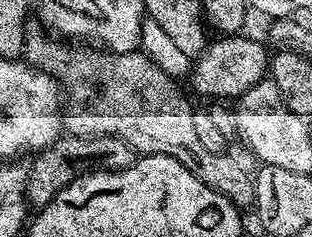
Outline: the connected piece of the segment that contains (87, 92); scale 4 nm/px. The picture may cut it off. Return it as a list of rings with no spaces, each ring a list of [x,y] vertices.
[[[29,35],[24,41],[22,56],[33,68],[56,81],[66,105],[62,124],[71,135],[114,136],[140,156],[169,156],[182,162],[210,190],[218,190],[230,198],[237,208],[253,207],[256,199],[253,173],[247,172],[232,154],[210,154],[202,146],[194,130],[194,105],[176,89],[175,82],[161,65],[140,50],[89,50],[48,36]]]

